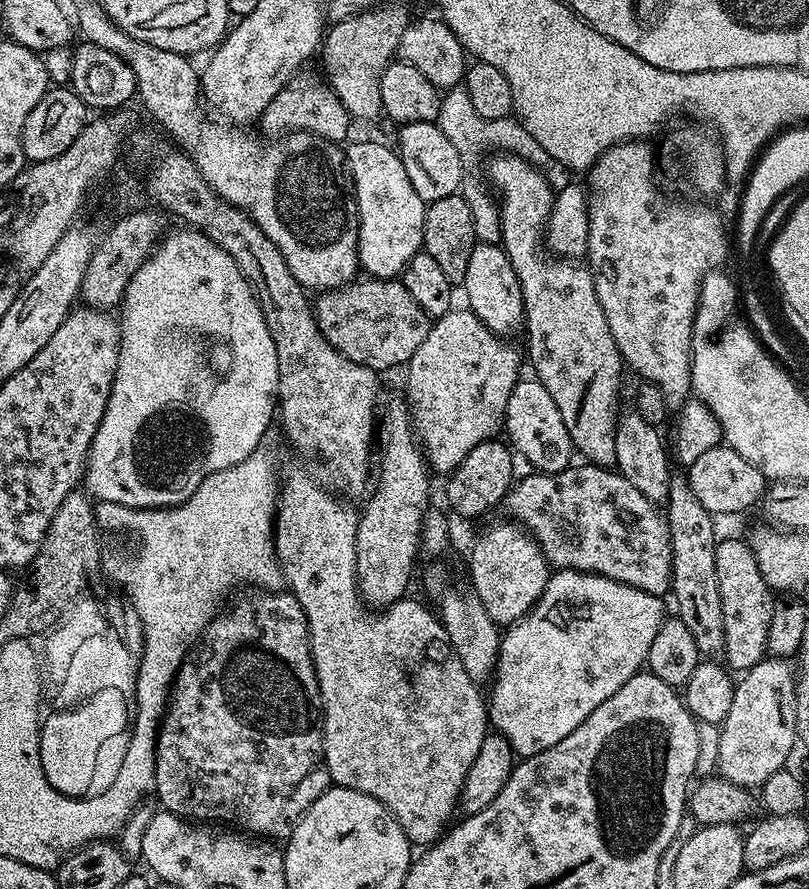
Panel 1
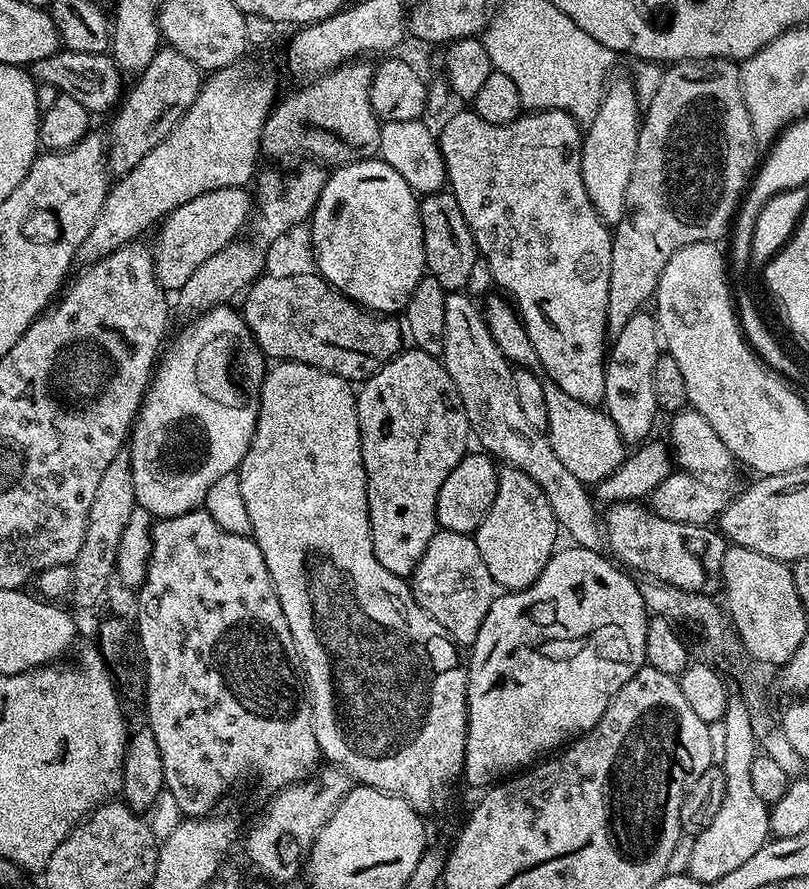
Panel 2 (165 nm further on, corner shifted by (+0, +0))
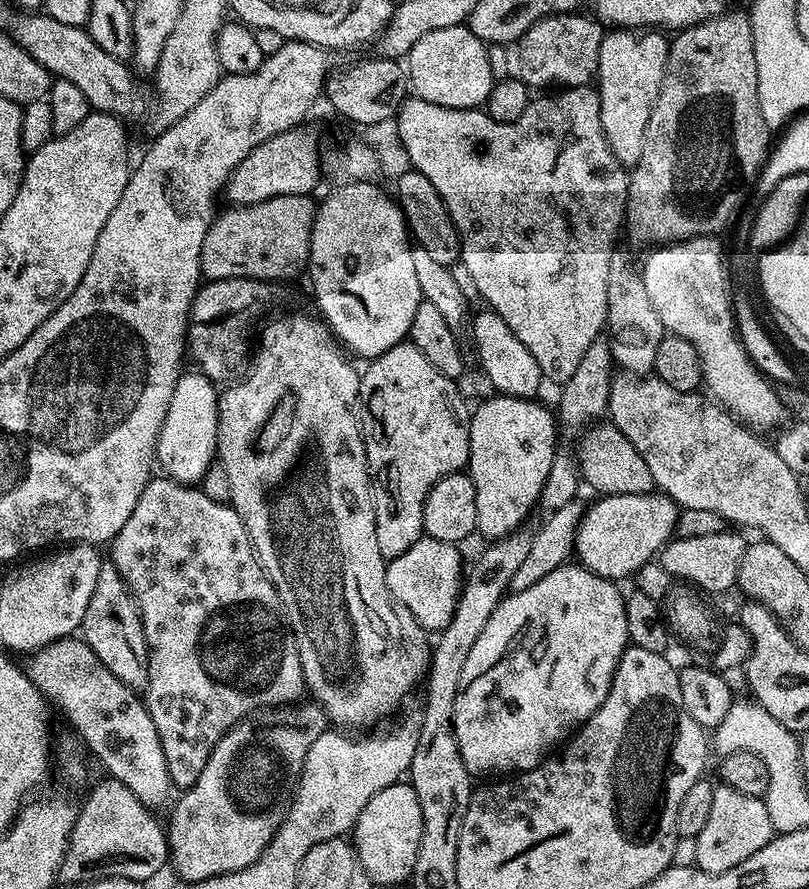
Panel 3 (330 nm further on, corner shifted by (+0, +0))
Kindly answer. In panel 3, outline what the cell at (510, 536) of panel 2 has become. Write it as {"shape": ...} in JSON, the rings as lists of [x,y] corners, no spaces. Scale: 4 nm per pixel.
{"shape":[[[492,394],[477,408],[475,405],[468,421],[470,450],[466,471],[474,482],[474,502],[478,502],[476,527],[479,535],[488,536],[489,541],[509,536],[532,511],[537,511],[546,474],[550,474],[550,466],[558,455],[557,417],[538,401]]]}

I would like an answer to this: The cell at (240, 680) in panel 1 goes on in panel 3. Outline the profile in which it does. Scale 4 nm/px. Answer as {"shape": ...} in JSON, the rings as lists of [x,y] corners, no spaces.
{"shape":[[[163,474],[149,479],[138,498],[138,506],[134,506],[134,514],[126,518],[126,526],[122,526],[122,530],[118,530],[118,534],[111,540],[111,548],[110,562],[122,574],[133,598],[136,599],[148,647],[148,682],[142,689],[142,699],[148,706],[154,730],[158,730],[158,742],[162,742],[162,754],[166,754],[166,770],[172,779],[173,789],[183,790],[198,782],[198,774],[202,774],[214,746],[239,720],[245,720],[261,708],[279,708],[295,704],[303,697],[300,695],[305,695],[304,671],[298,654],[296,635],[292,633],[286,619],[280,595],[276,593],[275,586],[268,579],[259,558],[256,557],[256,550],[252,547],[252,540],[248,537],[242,518],[231,503],[214,502],[214,498],[210,498],[199,487],[180,484],[176,480],[169,480]]]}

